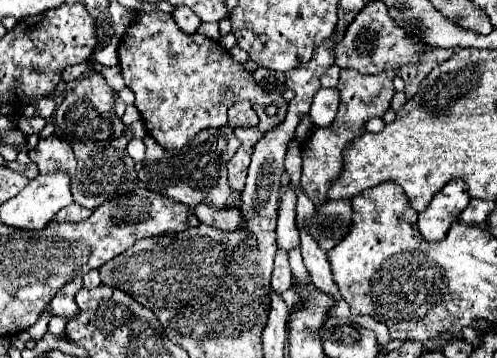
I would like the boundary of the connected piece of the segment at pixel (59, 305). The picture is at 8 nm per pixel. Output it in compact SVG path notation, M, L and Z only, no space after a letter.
M77 274L69 284L59 288L57 294L53 296L51 304L49 304L51 306L51 314L55 314L55 316L69 316L69 318L75 316L77 314L77 304L73 300L73 296L75 296L75 292L81 286L83 286L83 276Z

